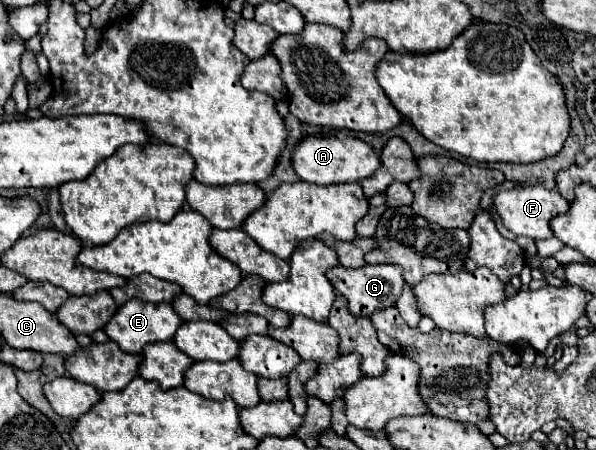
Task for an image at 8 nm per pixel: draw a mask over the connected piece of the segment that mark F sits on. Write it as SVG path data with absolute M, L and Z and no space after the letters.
M519 186L511 190L501 190L495 194L493 204L497 208L497 214L503 218L503 224L517 236L527 236L533 240L547 240L553 238L551 220L557 214L563 214L569 208L569 202L557 194L557 190L547 190L543 186Z

